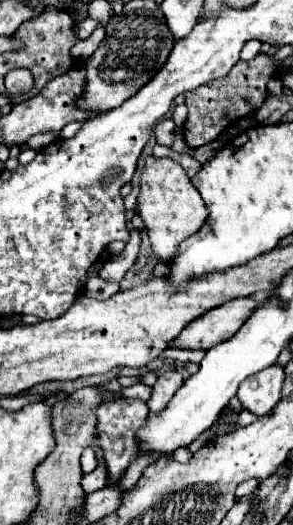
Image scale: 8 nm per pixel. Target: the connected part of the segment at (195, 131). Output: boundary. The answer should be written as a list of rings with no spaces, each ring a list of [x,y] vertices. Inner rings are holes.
[[[257,55],[253,61],[239,61],[225,79],[213,79],[211,83],[205,83],[197,87],[191,93],[185,93],[185,105],[189,109],[189,117],[185,123],[185,141],[191,149],[197,149],[213,139],[217,139],[229,125],[237,123],[237,119],[243,119],[247,113],[261,107],[265,95],[267,95],[267,81],[275,75],[273,71],[275,61],[269,55]],[[243,97],[249,97],[249,103],[243,101]]]

